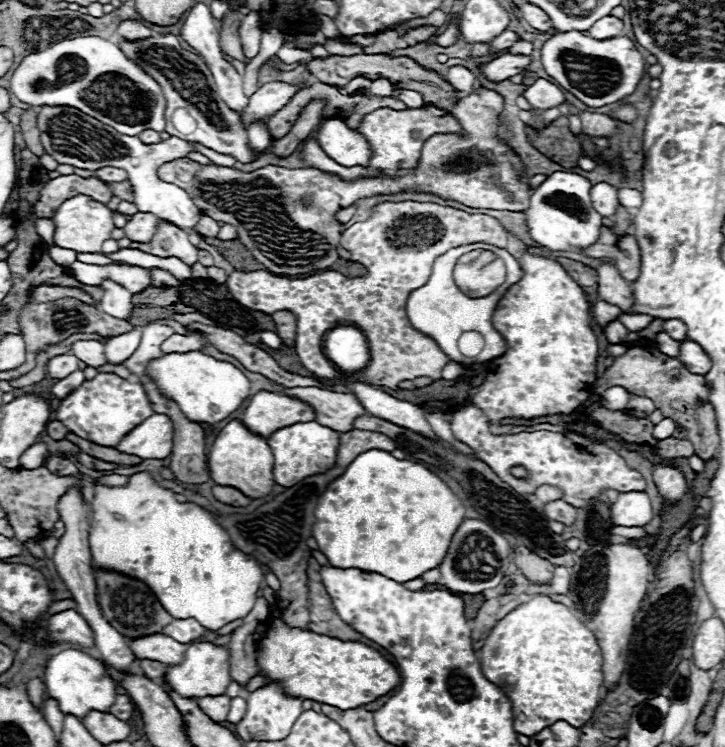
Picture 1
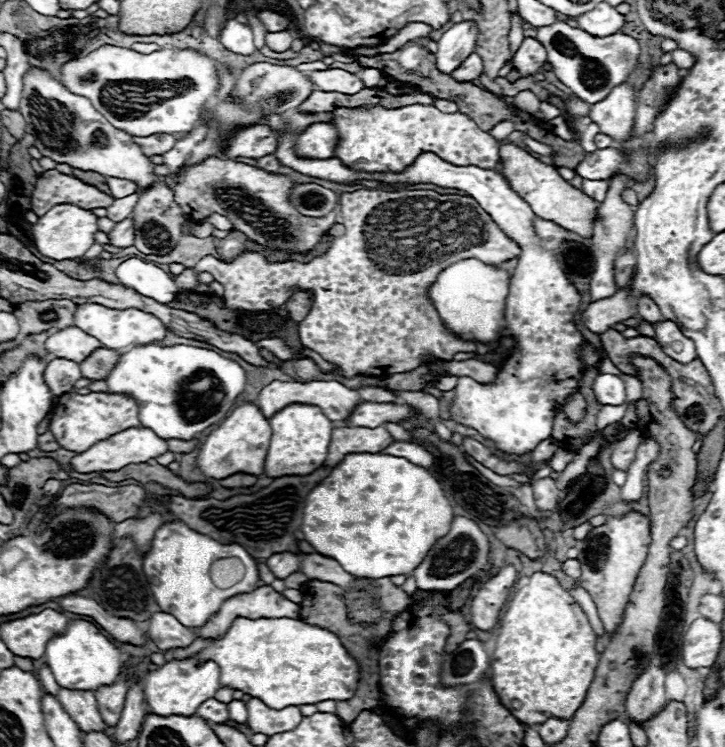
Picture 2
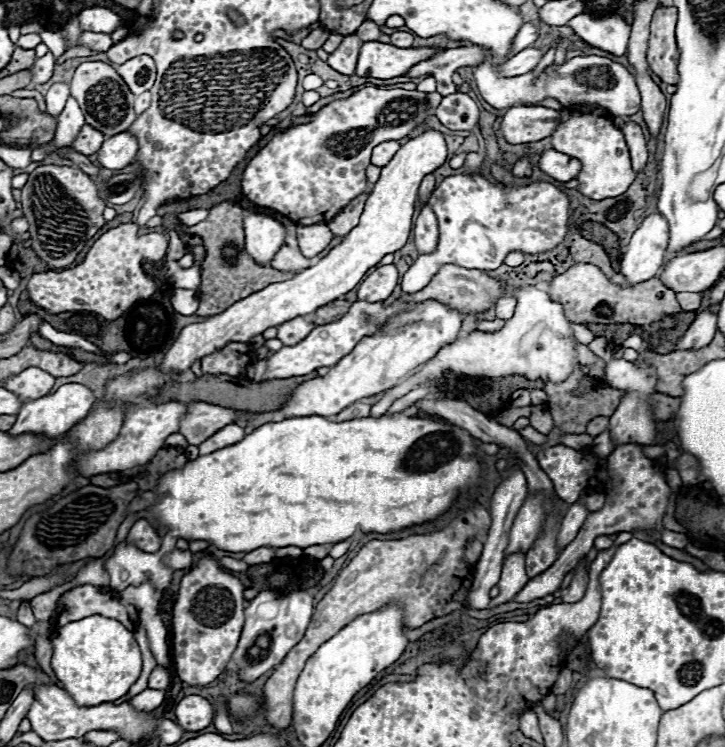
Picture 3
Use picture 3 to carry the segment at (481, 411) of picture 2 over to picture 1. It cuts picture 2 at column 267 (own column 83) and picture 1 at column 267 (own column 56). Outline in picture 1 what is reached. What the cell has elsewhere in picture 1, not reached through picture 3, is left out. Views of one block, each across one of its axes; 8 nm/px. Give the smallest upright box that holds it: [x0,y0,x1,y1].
[248,118,274,152]

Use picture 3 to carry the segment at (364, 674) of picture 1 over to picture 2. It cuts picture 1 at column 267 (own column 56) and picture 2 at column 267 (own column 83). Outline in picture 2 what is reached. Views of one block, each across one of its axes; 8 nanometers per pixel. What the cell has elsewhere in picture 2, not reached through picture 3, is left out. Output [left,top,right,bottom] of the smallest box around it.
[200,618,360,710]

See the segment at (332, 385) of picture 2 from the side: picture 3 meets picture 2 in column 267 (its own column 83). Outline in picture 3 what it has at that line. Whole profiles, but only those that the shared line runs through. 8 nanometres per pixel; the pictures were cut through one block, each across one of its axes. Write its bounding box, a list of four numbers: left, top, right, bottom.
[8,384,96,438]

